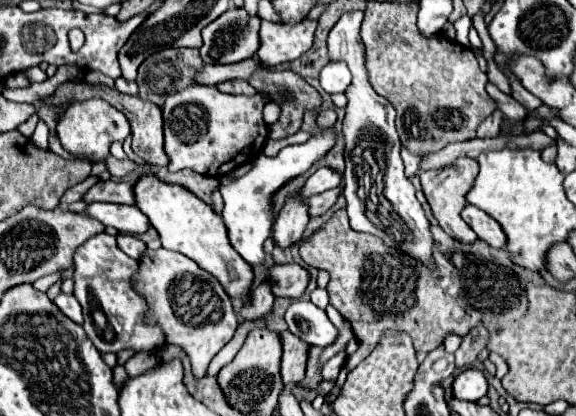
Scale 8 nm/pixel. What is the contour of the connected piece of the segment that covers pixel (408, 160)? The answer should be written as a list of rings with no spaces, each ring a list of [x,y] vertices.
[[[401,150],[401,158],[405,162],[405,176],[411,178],[411,176],[415,176],[419,172],[425,154],[411,154],[409,150]]]

